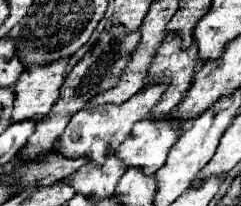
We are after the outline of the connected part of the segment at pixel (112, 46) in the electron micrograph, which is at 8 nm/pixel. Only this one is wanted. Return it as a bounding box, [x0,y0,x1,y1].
[21,29,141,159]

